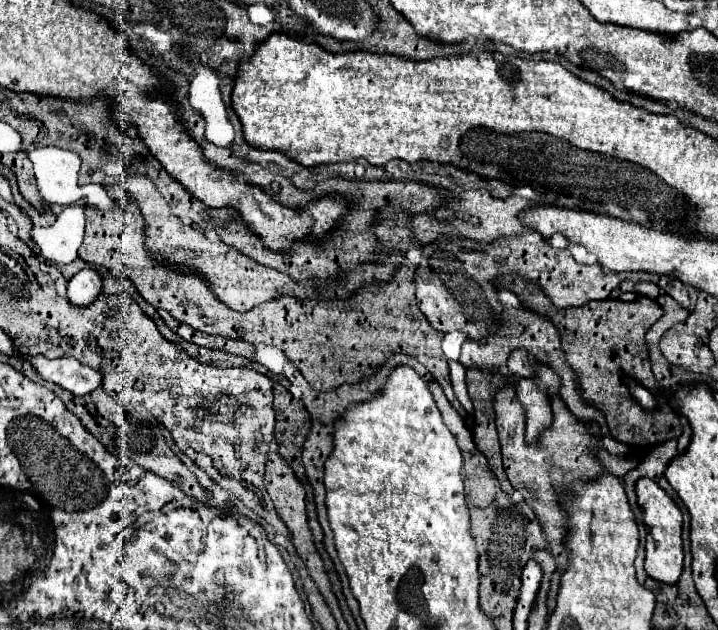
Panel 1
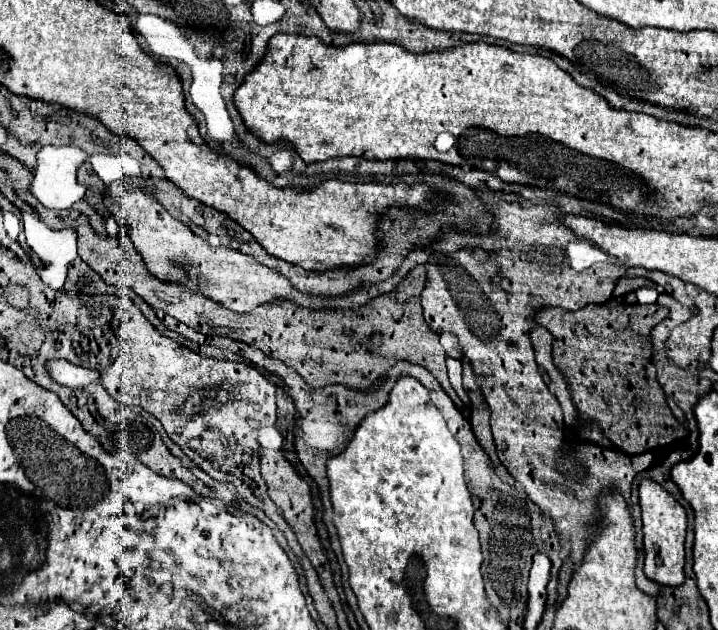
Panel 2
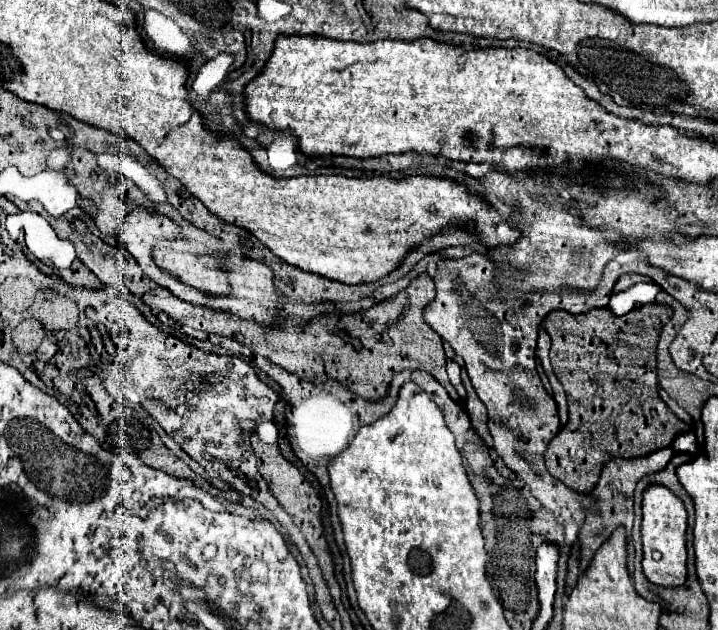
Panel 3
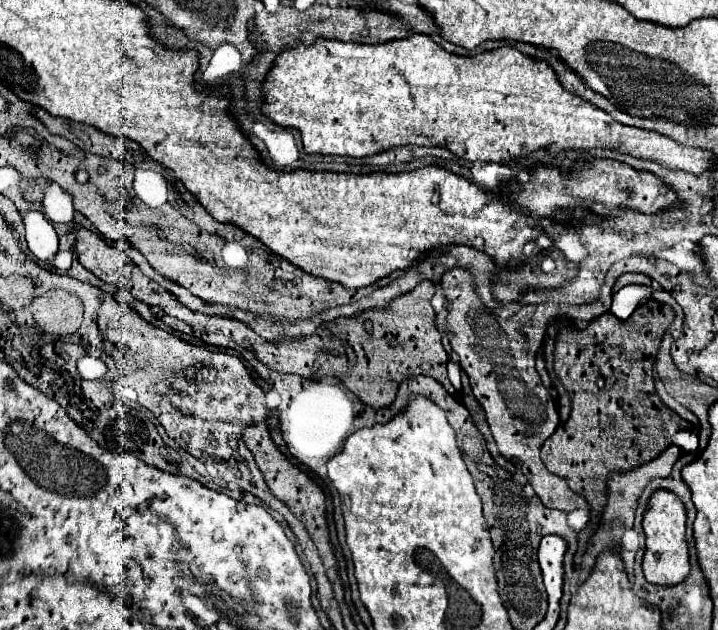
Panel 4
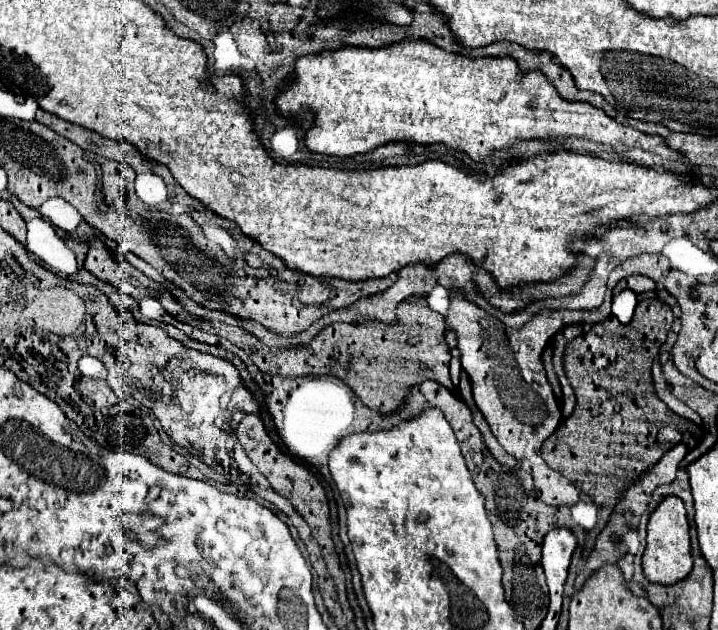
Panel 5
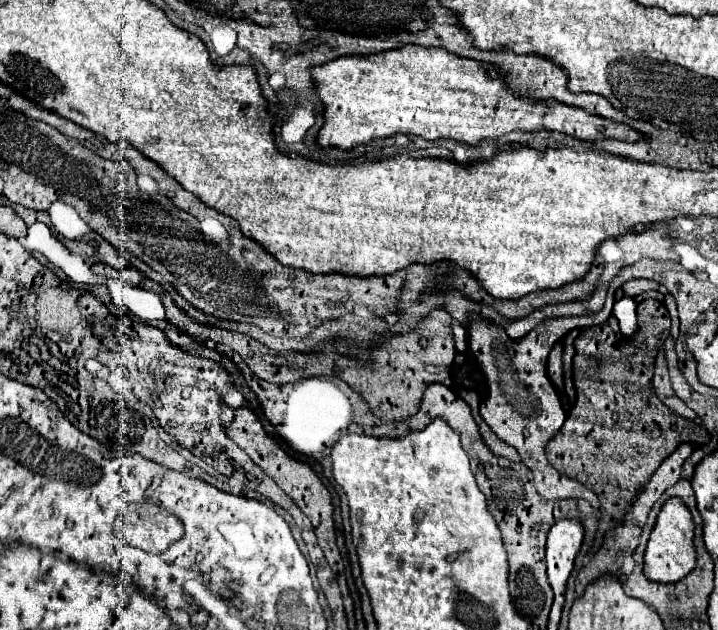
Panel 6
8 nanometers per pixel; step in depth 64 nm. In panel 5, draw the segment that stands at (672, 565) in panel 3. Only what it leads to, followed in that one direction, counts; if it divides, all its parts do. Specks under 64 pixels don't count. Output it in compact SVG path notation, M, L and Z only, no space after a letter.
M668 496L660 502L648 522L646 550L642 556L644 576L656 584L674 584L690 574L692 570L692 550L690 550L690 526L686 518L684 502L678 496Z

